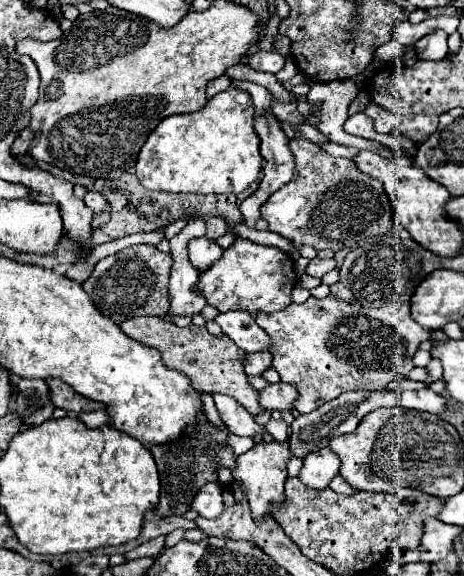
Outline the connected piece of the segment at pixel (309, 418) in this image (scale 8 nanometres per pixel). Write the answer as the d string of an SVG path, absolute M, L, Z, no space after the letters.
M384 389L384 391L350 391L350 393L342 393L338 399L328 401L324 405L320 405L318 409L314 409L308 415L300 415L298 419L294 419L292 433L290 433L290 451L294 457L304 459L308 453L318 451L322 447L328 447L330 439L342 435L342 433L352 433L358 423L362 421L362 417L378 407L395 407L398 406L400 395L392 389Z

